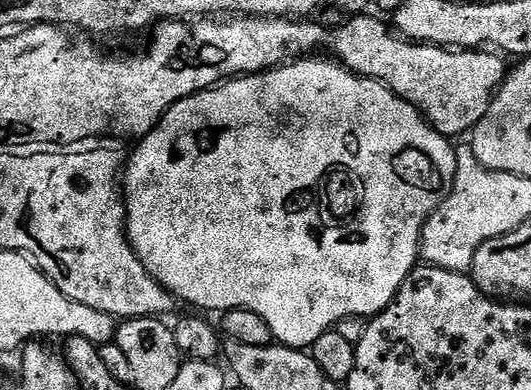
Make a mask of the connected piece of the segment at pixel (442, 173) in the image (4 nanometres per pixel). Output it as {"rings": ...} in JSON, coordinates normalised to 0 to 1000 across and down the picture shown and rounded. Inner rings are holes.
{"rings":[[[573,146],[554,156],[542,156],[529,172],[516,174],[507,182],[490,182],[484,192],[460,192],[426,205],[390,233],[373,233],[369,244],[358,244],[352,254],[333,259],[333,269],[326,269],[303,300],[299,313],[279,346],[267,349],[260,359],[262,367],[254,377],[254,390],[243,397],[235,418],[235,446],[228,459],[228,487],[235,503],[239,523],[239,613],[247,621],[247,633],[258,649],[258,659],[266,669],[266,679],[273,679],[273,690],[294,715],[313,746],[328,756],[331,769],[362,777],[362,790],[373,792],[382,803],[397,803],[390,797],[412,797],[411,803],[426,803],[439,792],[454,792],[463,787],[465,795],[484,803],[484,813],[499,813],[499,833],[507,833],[510,856],[520,882],[535,890],[559,890],[565,895],[582,895],[597,874],[597,864],[605,864],[614,849],[625,846],[644,818],[669,818],[674,808],[691,808],[689,813],[704,813],[733,785],[744,769],[744,754],[755,741],[755,731],[763,721],[763,710],[770,710],[770,700],[791,672],[793,626],[797,621],[797,582],[808,567],[808,556],[834,521],[834,508],[849,490],[849,477],[857,462],[861,444],[861,385],[859,369],[844,349],[832,346],[827,333],[812,323],[802,305],[791,295],[789,282],[778,267],[761,259],[748,238],[740,238],[740,228],[733,228],[719,203],[689,203],[680,192],[670,192],[648,172],[644,162],[629,149],[593,151],[601,146]]]}

